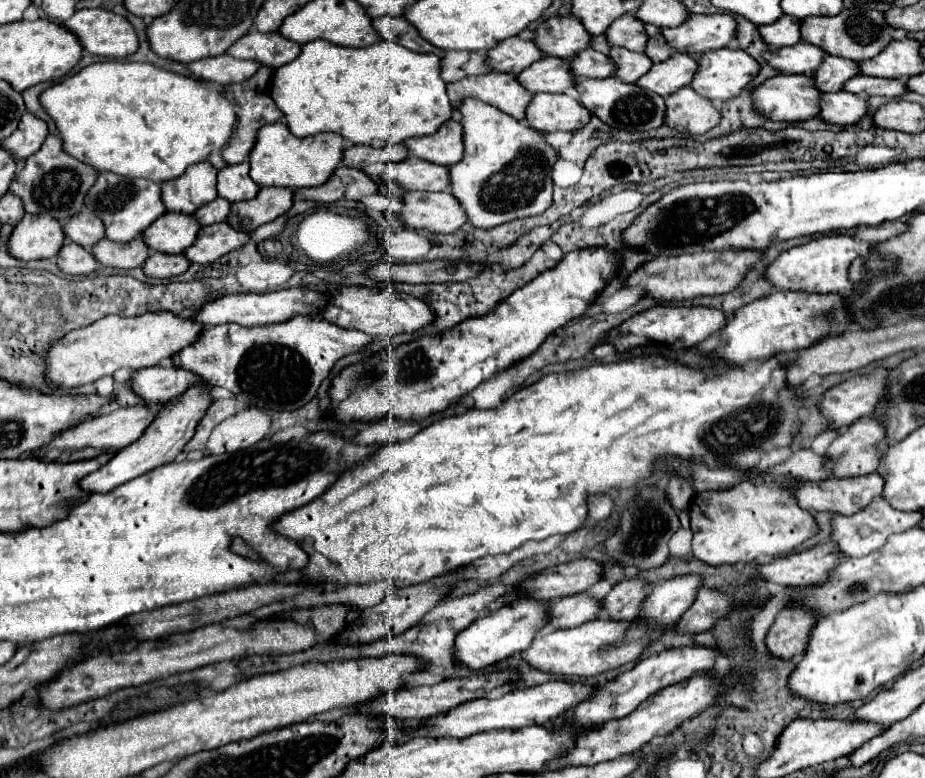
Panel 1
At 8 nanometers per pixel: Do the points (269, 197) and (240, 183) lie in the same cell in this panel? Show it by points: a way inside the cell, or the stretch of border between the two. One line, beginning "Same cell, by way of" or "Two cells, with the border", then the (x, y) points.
Two cells, with the border (231, 203), (252, 200), (252, 198), (255, 198), (256, 194), (258, 194), (258, 190), (260, 190), (260, 187)

